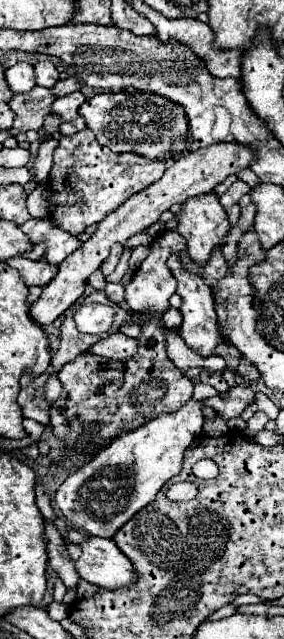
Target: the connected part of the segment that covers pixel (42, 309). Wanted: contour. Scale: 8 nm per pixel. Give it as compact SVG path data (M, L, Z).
M217 142L213 146L205 146L205 148L199 148L195 152L181 154L181 158L177 158L173 162L173 166L169 166L165 170L161 180L157 180L153 186L133 194L117 210L107 214L97 224L97 230L91 234L91 238L87 242L83 242L81 248L71 252L59 264L57 276L43 288L41 298L31 304L31 308L29 308L31 318L37 320L37 324L41 324L41 326L51 324L57 316L61 316L71 304L75 304L83 296L85 286L87 286L87 278L95 270L99 270L101 262L109 256L109 250L111 250L113 244L125 244L131 236L135 236L137 232L143 232L151 224L155 224L159 220L161 212L169 210L173 204L181 204L187 198L205 194L205 192L213 190L219 182L223 182L227 176L239 174L241 170L249 168L253 158L255 158L255 150L251 146L239 144L239 142Z

